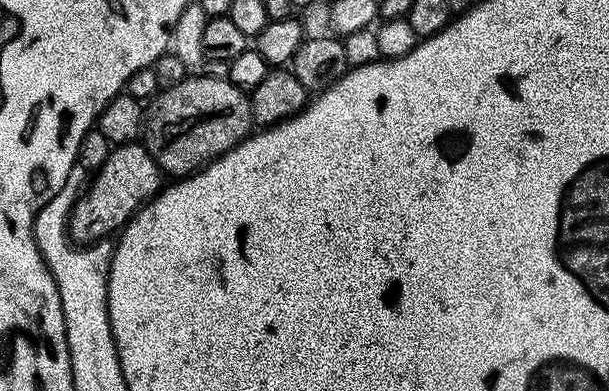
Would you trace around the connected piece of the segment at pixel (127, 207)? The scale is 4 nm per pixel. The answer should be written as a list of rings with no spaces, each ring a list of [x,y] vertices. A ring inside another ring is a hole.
[[[139,141],[117,145],[113,150],[116,151],[101,164],[100,171],[93,178],[91,175],[86,189],[77,197],[72,213],[68,215],[68,233],[73,243],[95,244],[115,235],[141,206],[151,202],[162,189],[160,165]]]

